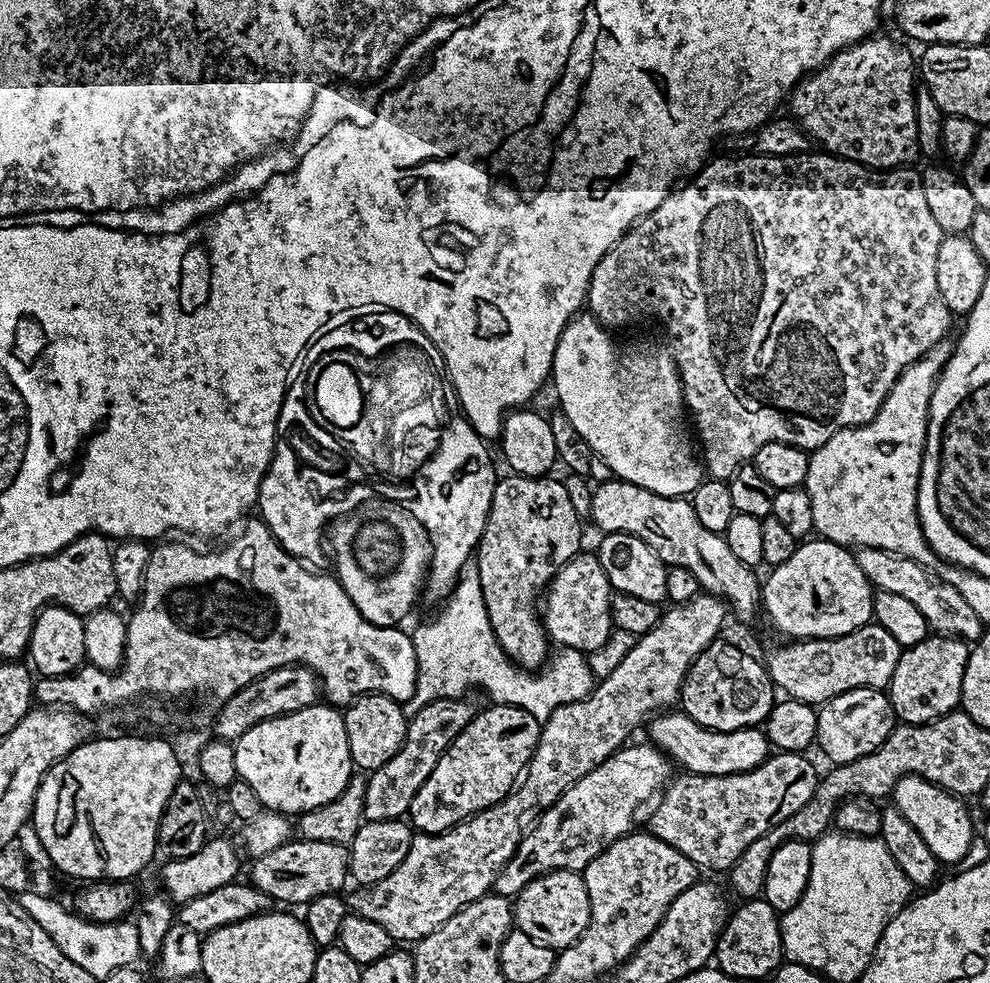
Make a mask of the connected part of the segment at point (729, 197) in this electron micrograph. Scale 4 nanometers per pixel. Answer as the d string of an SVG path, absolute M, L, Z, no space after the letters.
M809 150L803 154L792 156L751 155L720 156L717 160L709 159L703 165L702 171L689 179L693 179L689 184L681 183L675 190L669 191L668 197L653 212L646 214L633 224L630 231L604 255L602 262L598 262L598 266L594 266L594 274L588 283L586 308L602 327L617 330L616 328L628 328L632 323L640 324L643 320L648 319L657 320L658 323L668 327L668 336L672 339L670 355L672 361L676 363L677 372L680 373L682 400L687 411L688 408L692 411L692 420L696 423L696 432L700 435L701 446L704 447L702 464L707 475L713 480L728 481L743 464L755 461L758 450L762 450L762 446L766 446L766 442L777 440L805 450L815 450L823 446L835 432L841 432L844 428L856 428L859 424L868 424L878 414L882 402L886 402L894 382L898 382L904 369L911 366L915 360L927 356L933 348L937 347L943 341L940 339L947 334L948 327L954 320L954 313L948 309L946 302L942 302L942 294L938 294L938 270L936 267L938 266L938 246L942 239L942 233L938 222L934 222L934 218L930 214L930 205L926 203L926 198L922 195L922 175L919 171L915 172L915 167L901 166L891 170L873 170L865 168L862 164L856 164L853 160L843 160L840 156L825 154L820 150Z

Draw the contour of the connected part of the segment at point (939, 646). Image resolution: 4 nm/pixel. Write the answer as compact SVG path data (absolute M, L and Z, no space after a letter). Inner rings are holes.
M930 634L922 642L903 649L894 666L892 680L886 685L888 700L897 717L906 724L925 724L957 711L969 651L965 641L941 634Z

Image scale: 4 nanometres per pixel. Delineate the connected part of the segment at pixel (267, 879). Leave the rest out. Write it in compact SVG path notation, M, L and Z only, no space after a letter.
M299 838L289 839L288 843L283 844L282 846L278 846L278 850L270 850L270 854L262 854L261 856L255 857L251 861L252 863L252 876L250 876L250 882L253 884L255 888L258 890L262 890L265 894L267 894L273 902L282 903L284 906L292 906L288 904L300 904L300 906L306 906L311 902L314 898L322 898L326 894L330 894L331 892L339 893L341 891L340 887L343 886L344 883L349 883L350 873L348 871L348 848L343 844L335 844L334 842L314 842L313 840L302 840Z

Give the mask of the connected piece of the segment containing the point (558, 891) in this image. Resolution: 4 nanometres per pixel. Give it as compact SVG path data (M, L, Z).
M570 870L543 872L515 896L512 915L518 931L530 934L534 942L557 950L570 947L590 922L590 894L583 875Z

